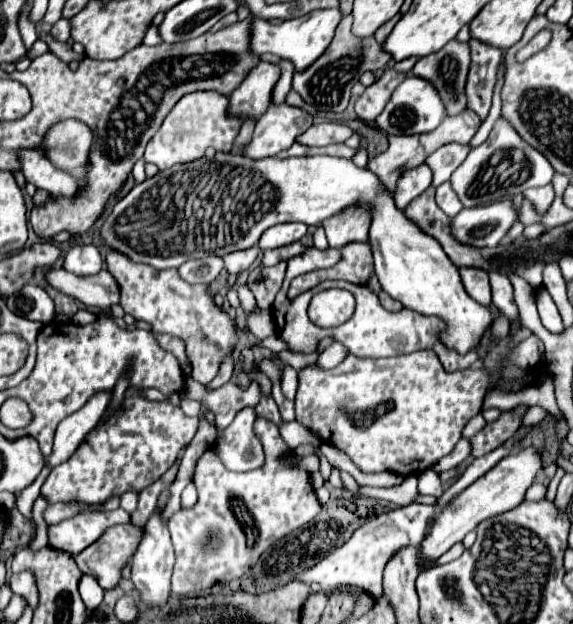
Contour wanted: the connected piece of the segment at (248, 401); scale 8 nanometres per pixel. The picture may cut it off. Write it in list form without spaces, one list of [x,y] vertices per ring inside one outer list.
[[[188,378],[180,398],[190,398],[204,404],[206,410],[214,412],[216,428],[224,430],[234,420],[238,410],[242,410],[244,406],[256,406],[260,402],[260,384],[254,382],[246,390],[242,390],[234,382],[226,382],[220,388],[210,390],[204,384],[198,384],[192,378]]]

